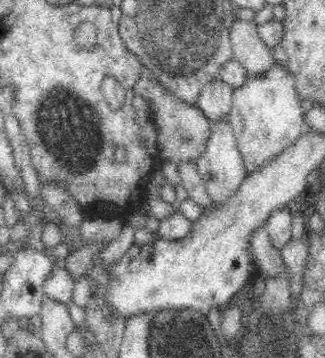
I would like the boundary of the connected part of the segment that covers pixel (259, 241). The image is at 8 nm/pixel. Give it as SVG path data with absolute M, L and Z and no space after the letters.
M263 227L250 235L250 253L253 262L260 267L259 270L262 270L265 277L274 279L280 277L280 273L284 271L282 252L272 245Z

